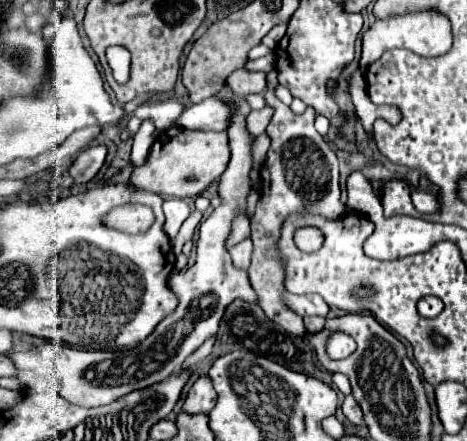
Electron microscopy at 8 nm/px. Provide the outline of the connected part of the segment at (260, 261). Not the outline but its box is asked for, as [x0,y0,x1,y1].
[248,68,346,336]

